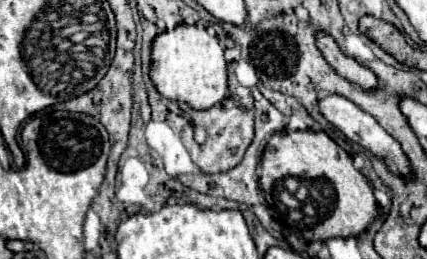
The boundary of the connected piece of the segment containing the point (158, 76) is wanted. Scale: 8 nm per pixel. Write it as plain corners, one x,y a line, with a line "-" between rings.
178,25
172,31
164,31
164,33
156,35
156,39
152,43
150,79
162,97
168,97
174,101
184,101
194,109
210,109
212,105
218,105
228,97
224,49
220,47
218,37
212,35
204,25

